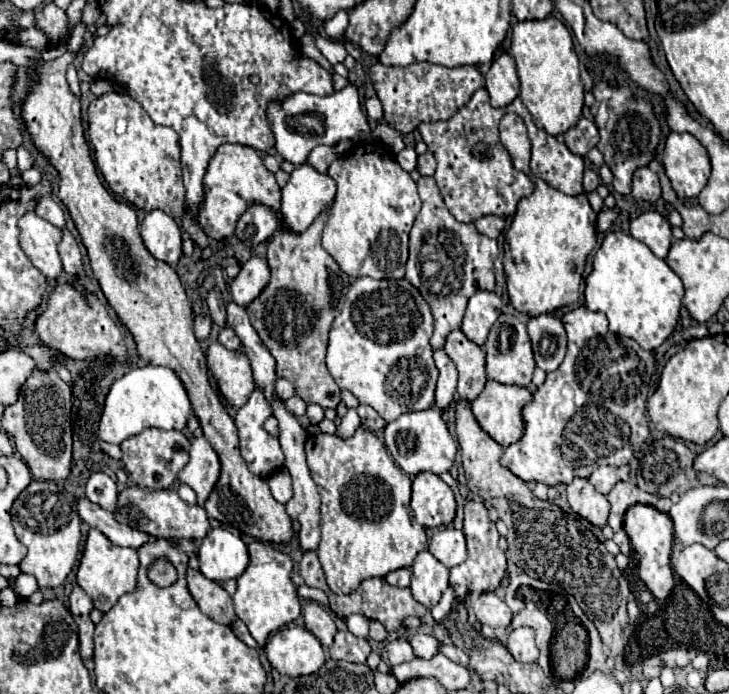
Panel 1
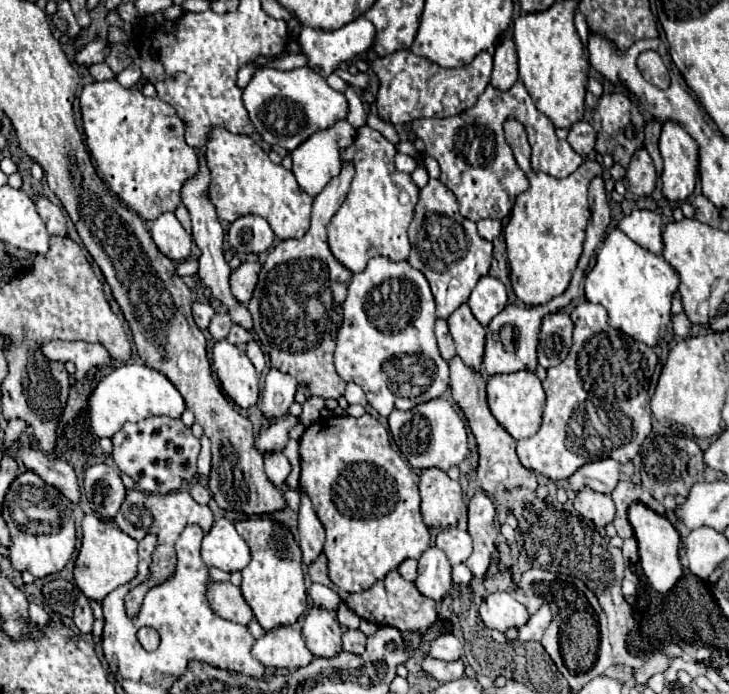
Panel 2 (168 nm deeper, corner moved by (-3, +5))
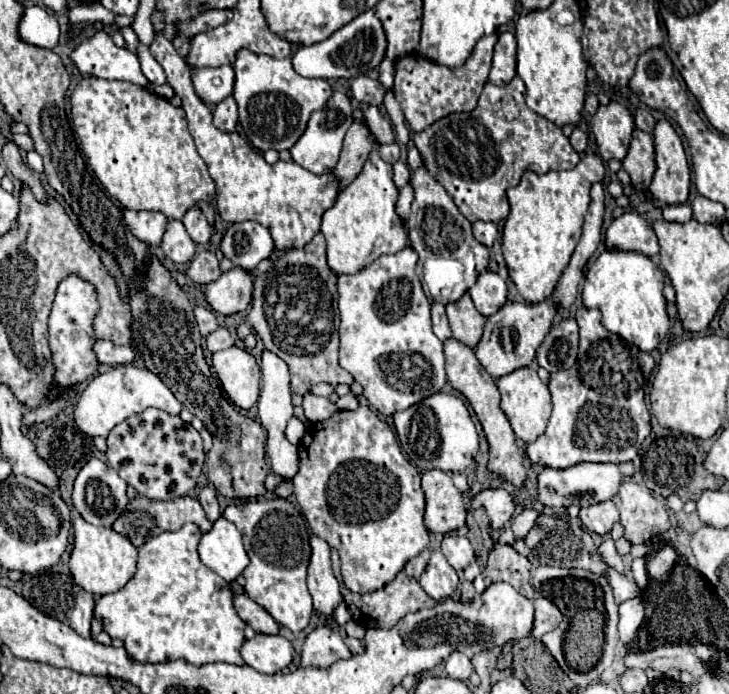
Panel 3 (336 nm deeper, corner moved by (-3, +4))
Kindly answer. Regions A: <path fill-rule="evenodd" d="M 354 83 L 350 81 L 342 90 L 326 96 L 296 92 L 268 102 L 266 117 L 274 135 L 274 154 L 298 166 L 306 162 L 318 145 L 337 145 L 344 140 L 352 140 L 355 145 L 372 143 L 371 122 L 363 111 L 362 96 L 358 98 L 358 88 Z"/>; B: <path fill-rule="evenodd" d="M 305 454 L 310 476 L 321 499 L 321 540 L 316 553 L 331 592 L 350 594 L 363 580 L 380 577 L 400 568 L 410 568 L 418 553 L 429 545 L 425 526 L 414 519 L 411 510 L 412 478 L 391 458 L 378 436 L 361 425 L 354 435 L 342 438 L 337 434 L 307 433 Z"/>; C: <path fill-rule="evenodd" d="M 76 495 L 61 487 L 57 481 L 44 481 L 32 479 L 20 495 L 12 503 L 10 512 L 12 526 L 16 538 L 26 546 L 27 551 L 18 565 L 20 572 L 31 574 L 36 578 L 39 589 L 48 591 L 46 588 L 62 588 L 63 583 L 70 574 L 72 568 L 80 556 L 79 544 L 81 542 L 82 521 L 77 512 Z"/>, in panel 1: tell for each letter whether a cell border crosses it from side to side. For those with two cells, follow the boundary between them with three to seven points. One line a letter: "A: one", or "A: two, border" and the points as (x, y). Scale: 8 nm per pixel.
A: one
B: one
C: one

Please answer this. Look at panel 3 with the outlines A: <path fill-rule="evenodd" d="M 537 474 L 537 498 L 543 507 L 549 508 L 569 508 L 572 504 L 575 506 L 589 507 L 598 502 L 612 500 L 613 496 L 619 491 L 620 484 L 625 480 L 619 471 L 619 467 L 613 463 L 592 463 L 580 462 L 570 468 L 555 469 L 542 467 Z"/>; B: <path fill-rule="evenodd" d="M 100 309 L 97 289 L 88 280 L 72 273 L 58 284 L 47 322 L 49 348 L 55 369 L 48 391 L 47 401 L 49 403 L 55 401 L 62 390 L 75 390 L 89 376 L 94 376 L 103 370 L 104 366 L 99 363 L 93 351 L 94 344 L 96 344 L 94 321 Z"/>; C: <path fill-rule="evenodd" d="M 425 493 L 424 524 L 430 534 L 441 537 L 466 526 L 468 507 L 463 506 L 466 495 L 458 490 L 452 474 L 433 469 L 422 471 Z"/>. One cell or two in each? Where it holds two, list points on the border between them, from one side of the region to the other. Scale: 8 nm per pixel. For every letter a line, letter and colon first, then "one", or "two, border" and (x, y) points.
A: one
B: one
C: one

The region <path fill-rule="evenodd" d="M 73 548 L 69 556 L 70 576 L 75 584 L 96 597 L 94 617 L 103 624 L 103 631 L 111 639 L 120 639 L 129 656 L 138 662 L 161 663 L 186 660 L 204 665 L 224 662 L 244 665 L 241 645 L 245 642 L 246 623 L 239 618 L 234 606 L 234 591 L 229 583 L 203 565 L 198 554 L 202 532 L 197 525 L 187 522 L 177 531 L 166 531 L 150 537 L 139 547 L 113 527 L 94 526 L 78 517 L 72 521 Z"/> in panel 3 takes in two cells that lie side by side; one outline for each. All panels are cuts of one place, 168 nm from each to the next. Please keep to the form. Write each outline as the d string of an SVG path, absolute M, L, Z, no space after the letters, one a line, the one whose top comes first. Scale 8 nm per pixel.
M78 517L72 521L73 548L69 556L70 576L75 584L94 595L103 596L121 590L133 574L138 559L137 547L113 527L94 526Z
M187 522L177 531L166 531L150 537L137 547L138 559L135 574L117 592L96 597L94 617L103 624L103 631L111 639L120 639L129 656L138 662L161 663L186 660L190 664L204 665L224 662L244 665L241 645L245 642L246 623L239 618L234 606L234 591L229 583L203 565L198 554L202 532L197 525Z

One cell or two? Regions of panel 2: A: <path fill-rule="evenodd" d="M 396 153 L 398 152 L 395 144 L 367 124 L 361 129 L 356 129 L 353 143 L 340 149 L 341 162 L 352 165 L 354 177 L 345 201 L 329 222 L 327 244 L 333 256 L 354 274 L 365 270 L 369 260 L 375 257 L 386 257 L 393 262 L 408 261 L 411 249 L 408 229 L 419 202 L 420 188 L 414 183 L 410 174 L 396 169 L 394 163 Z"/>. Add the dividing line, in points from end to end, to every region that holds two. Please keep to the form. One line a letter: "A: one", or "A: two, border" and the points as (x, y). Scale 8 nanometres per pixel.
A: one

